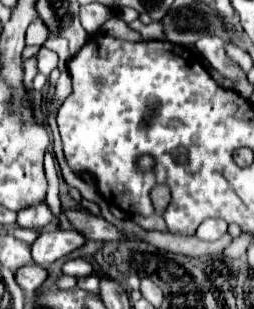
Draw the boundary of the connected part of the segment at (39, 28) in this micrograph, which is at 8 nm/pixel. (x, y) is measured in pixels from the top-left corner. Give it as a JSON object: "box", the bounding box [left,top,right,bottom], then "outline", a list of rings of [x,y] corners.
{"box":[25,20,47,46],"outline":[[[35,20],[29,28],[27,28],[27,34],[25,34],[25,44],[27,46],[43,46],[43,42],[47,40],[47,26],[41,22],[41,20]]]}

